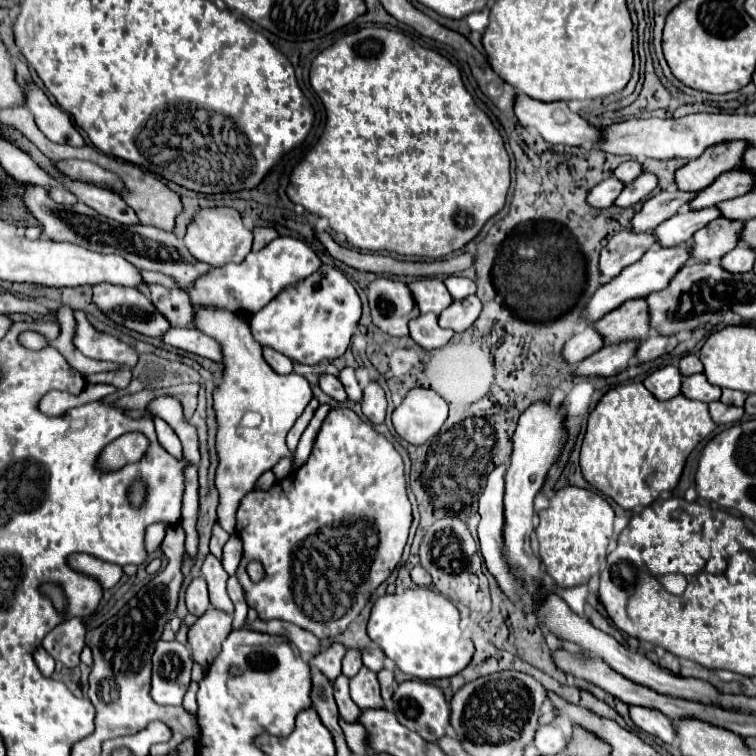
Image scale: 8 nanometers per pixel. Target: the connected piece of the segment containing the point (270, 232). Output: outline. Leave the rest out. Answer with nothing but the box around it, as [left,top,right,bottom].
[254,227,278,251]

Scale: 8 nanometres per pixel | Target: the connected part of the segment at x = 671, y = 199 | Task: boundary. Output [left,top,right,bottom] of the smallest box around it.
[632,191,696,233]

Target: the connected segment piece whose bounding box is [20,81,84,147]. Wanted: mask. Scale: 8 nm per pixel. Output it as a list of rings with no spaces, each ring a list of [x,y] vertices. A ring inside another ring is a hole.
[[[20,81],[20,87],[24,89],[26,107],[32,111],[38,129],[50,141],[66,143],[66,145],[74,145],[74,147],[84,145],[84,139],[82,139],[80,131],[72,125],[68,113],[64,113],[60,107],[54,107],[38,85]]]

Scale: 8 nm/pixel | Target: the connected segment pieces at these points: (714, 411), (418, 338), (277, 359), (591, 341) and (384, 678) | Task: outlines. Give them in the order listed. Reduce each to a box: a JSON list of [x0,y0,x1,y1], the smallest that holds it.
[[708,401,744,425],[410,313,454,349],[262,347,292,373],[562,325,604,363],[378,669,394,701]]

